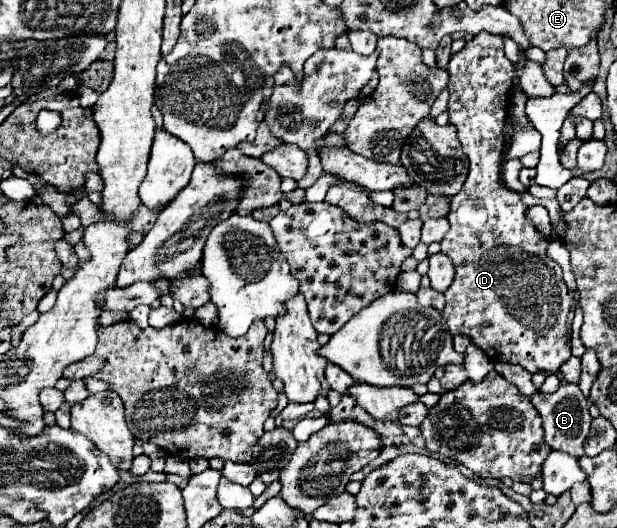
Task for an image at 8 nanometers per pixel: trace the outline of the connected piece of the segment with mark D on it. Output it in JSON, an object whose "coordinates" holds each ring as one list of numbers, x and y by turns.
{"coordinates":[[480,32,466,40,464,48,450,58,448,72,450,122,458,130,460,144,470,160,470,172,462,190,450,200,450,230,442,240,442,252,452,258,456,268,454,282,444,292,446,308,442,310,442,316,454,336,468,336,472,344,484,350,494,362,518,364,532,374,538,370,556,374,558,366,570,358,570,324,576,302,574,292,562,280,562,268,546,256,548,242,526,220,526,206,520,202,520,194,508,190,500,180,500,164,506,150,504,128,508,118,508,100,512,80,516,78,514,64,504,56,500,36]]}

